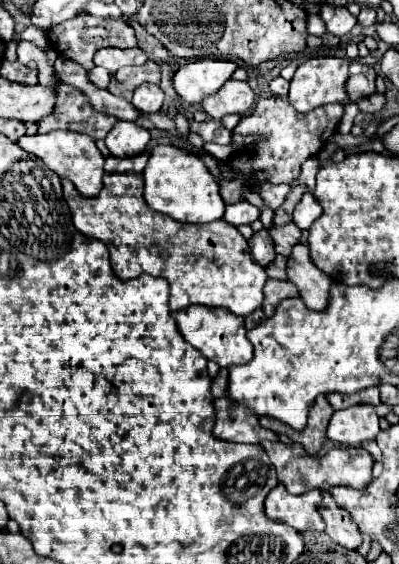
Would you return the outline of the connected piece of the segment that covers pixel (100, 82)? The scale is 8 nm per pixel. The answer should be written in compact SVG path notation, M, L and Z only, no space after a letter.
M93 67L87 71L87 75L89 75L89 81L99 89L105 89L109 85L109 73L103 67Z

